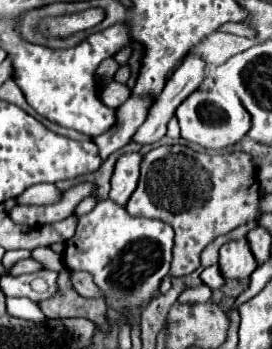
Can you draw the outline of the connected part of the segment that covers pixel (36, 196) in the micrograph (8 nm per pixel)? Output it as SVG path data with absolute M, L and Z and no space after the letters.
M38 183L38 185L32 185L28 191L24 191L22 195L18 195L16 201L22 205L48 205L58 201L58 197L60 197L60 191L52 183Z

